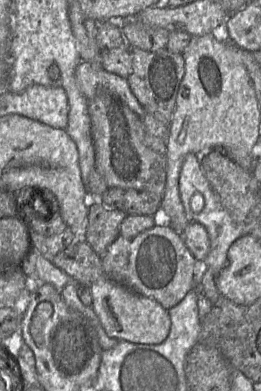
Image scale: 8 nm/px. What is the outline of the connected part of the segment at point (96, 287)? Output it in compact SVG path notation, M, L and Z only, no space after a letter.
M103 276L90 285L92 305L109 337L136 344L160 344L169 335L171 319L168 310L155 300L138 294Z

